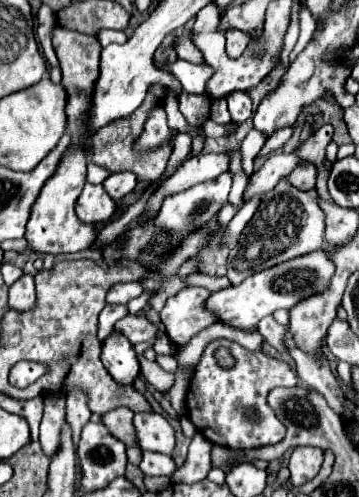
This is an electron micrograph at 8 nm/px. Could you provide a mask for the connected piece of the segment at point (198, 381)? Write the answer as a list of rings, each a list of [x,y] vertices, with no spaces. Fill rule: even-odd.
[[[217,338],[207,344],[199,364],[193,370],[185,398],[187,416],[207,440],[225,448],[249,450],[265,444],[277,444],[285,438],[285,426],[275,418],[273,410],[269,410],[267,394],[275,386],[285,384],[297,384],[297,374],[285,360],[267,356],[265,352],[251,352],[233,340]],[[219,346],[227,346],[237,358],[233,370],[223,370],[221,366],[217,366],[213,352]],[[249,408],[257,410],[257,418],[247,418],[245,410]]]

